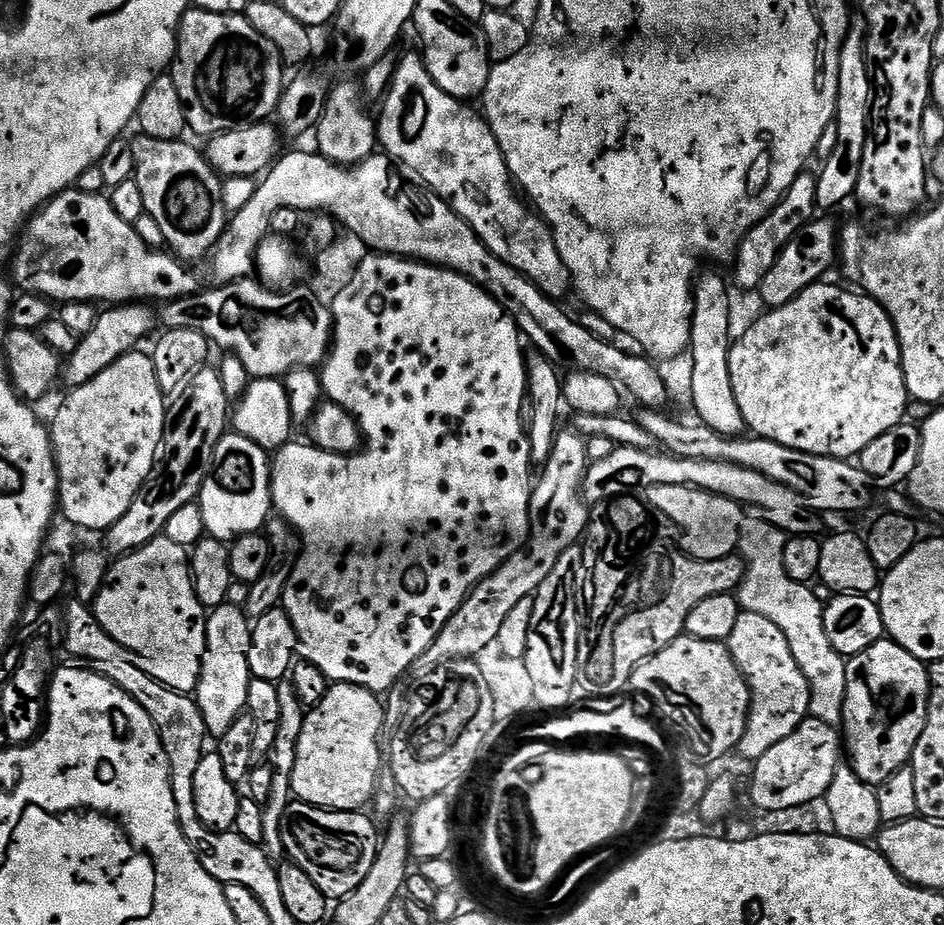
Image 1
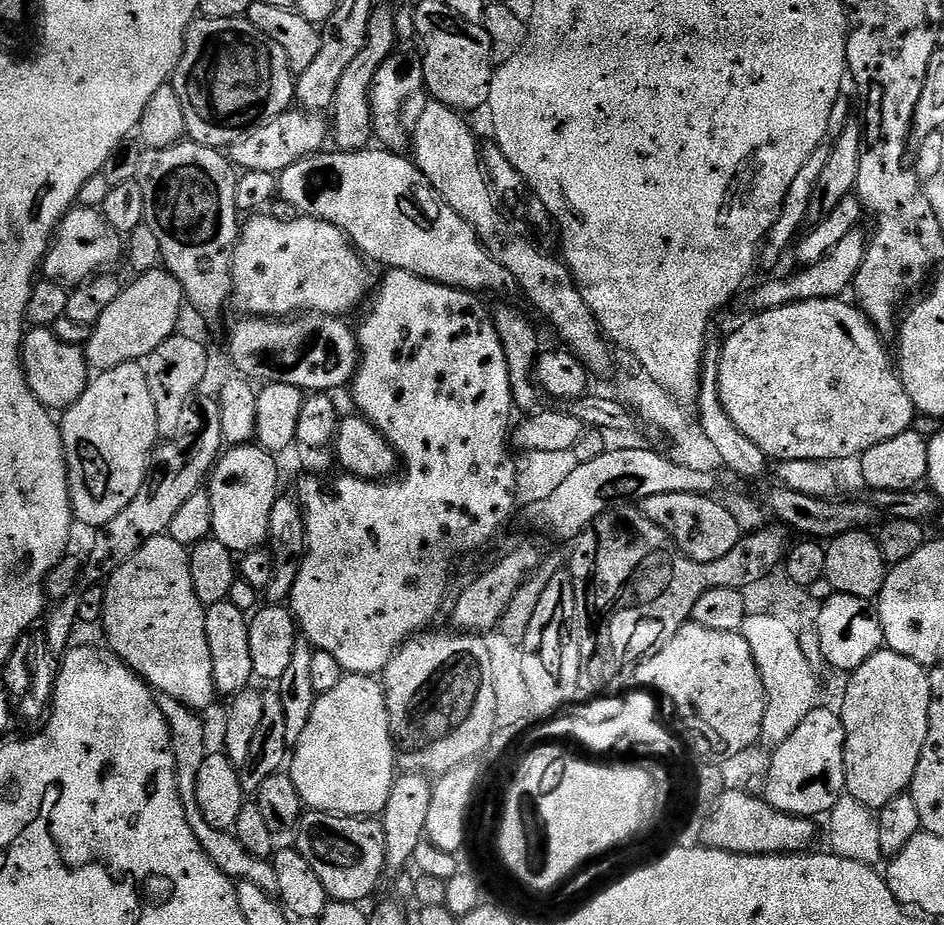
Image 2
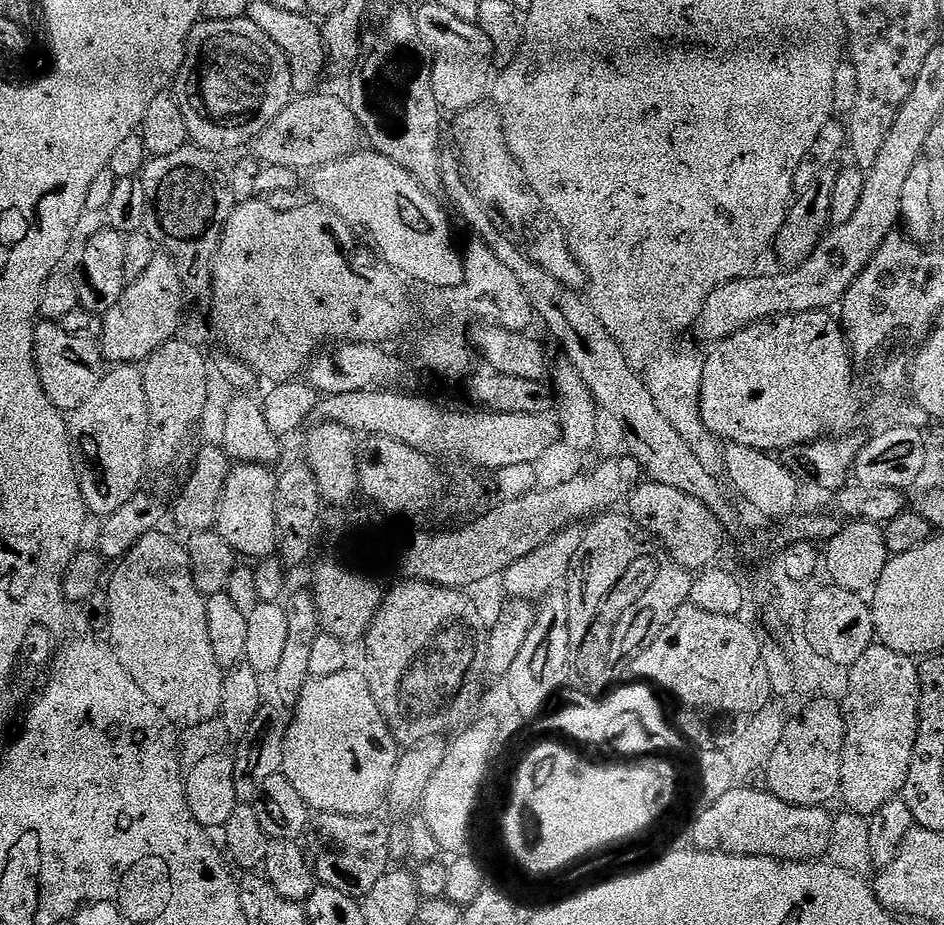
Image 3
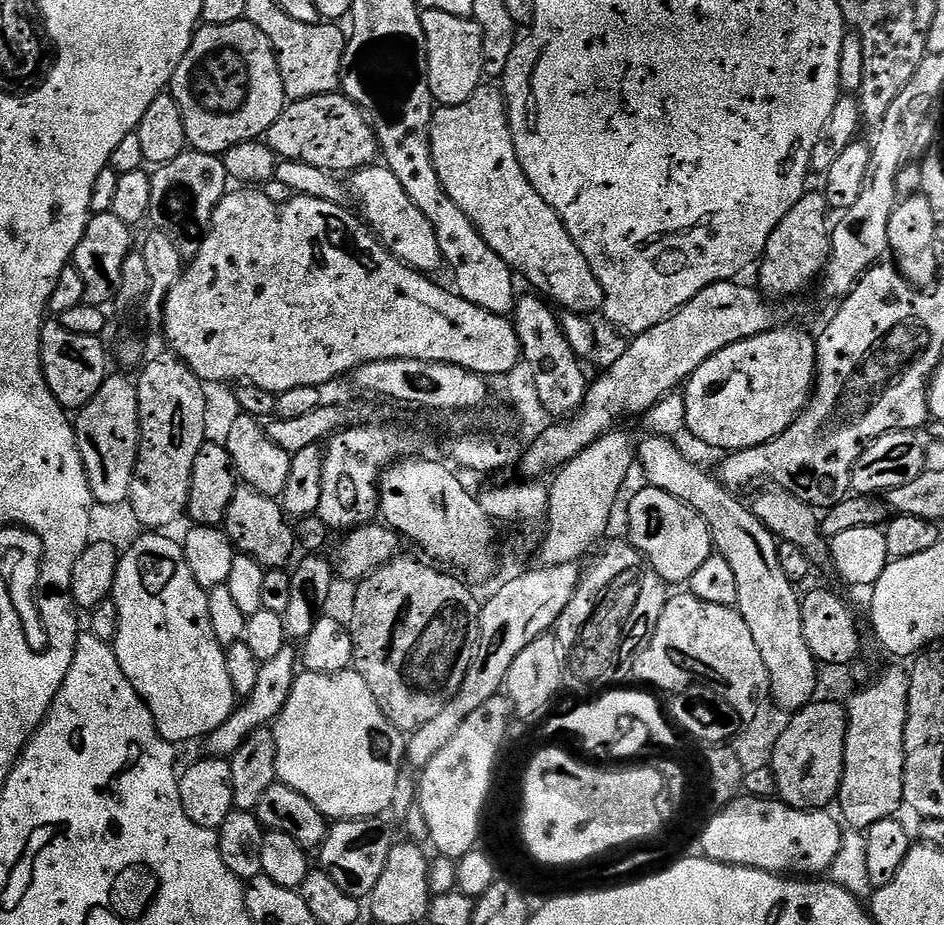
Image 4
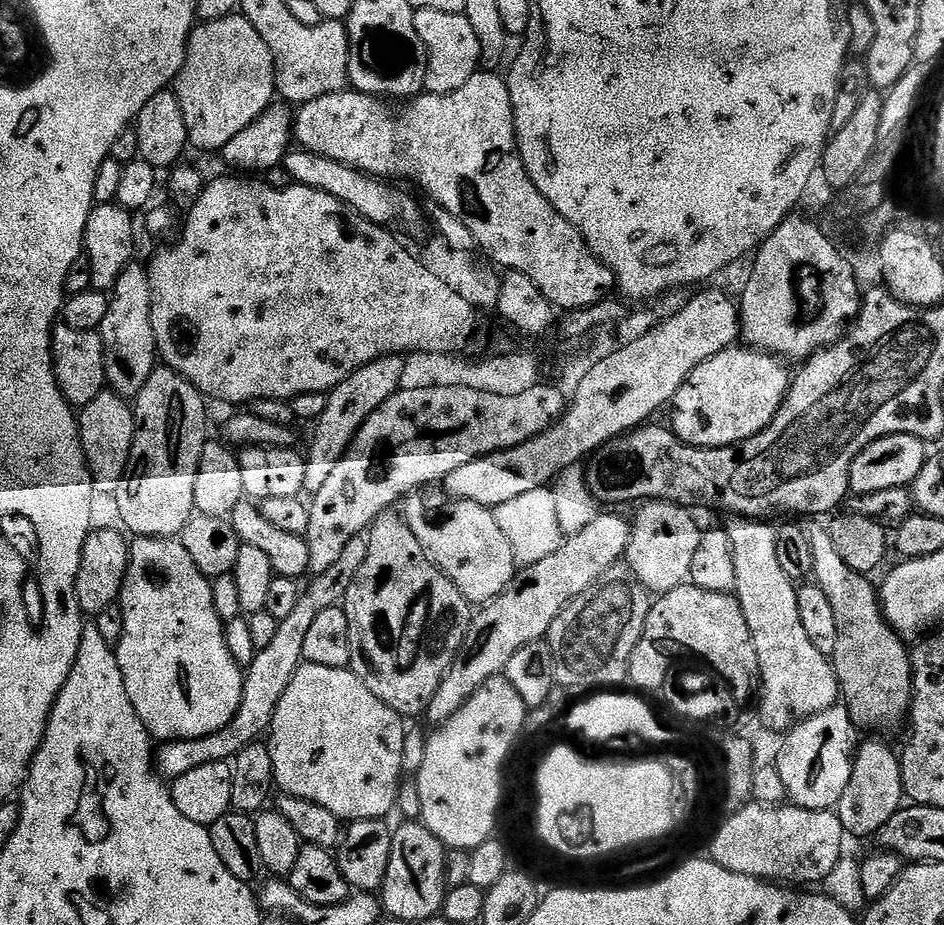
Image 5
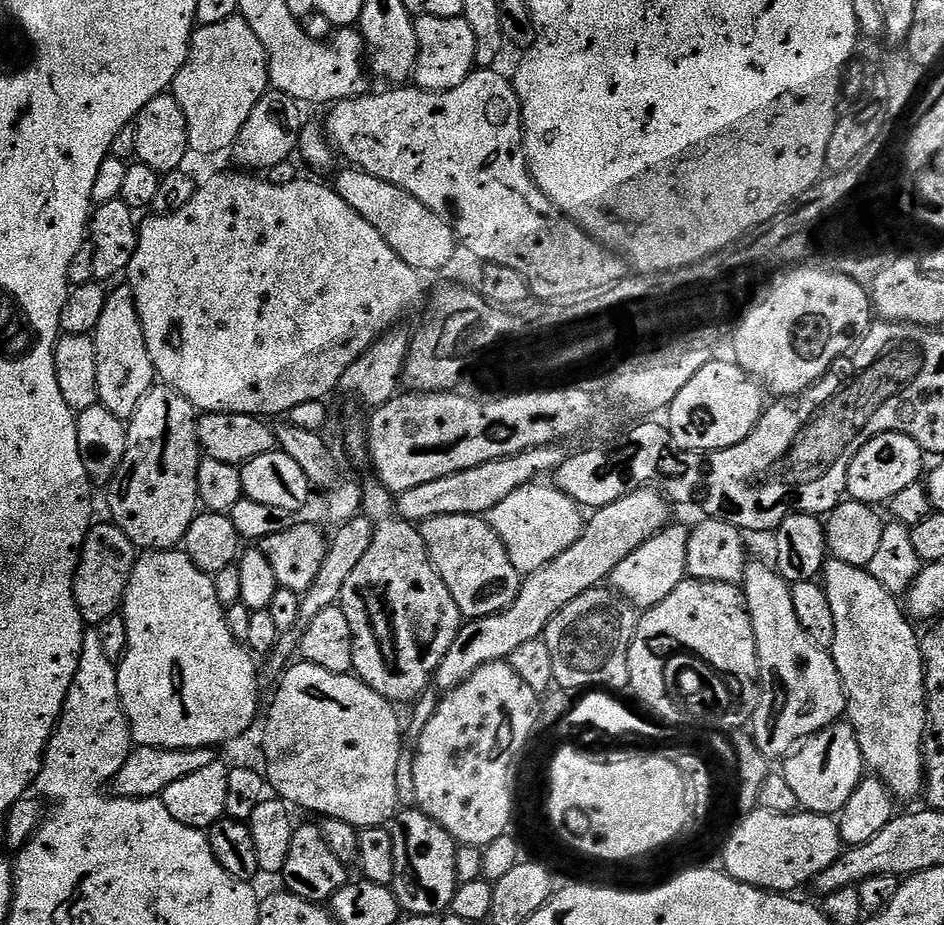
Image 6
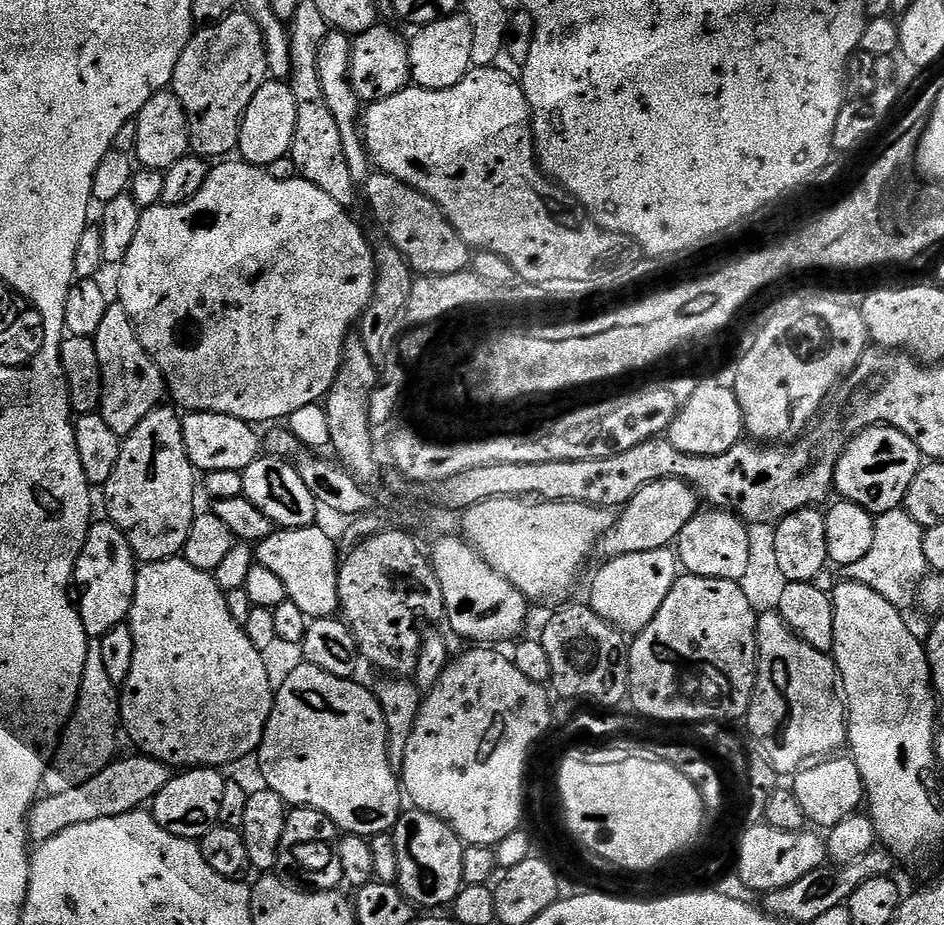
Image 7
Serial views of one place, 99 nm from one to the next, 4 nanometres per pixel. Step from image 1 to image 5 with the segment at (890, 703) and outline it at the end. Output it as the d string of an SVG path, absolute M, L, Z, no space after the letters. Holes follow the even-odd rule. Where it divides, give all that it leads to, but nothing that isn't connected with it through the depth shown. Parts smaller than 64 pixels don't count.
M868 740L863 744L864 741L855 749L850 782L846 782L846 790L842 794L838 805L838 815L841 824L849 837L875 837L882 830L882 826L886 826L886 822L890 822L890 818L894 818L894 814L900 811L906 800L904 783L900 773L899 755L895 751L892 753L880 740Z

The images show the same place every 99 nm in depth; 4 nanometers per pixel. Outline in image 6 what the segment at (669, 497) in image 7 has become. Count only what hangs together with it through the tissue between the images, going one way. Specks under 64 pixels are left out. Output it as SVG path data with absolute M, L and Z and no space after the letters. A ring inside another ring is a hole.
M639 488L636 492L618 498L618 502L610 502L610 506L597 508L587 517L578 542L570 546L570 550L562 550L558 558L554 558L546 566L527 573L520 585L520 593L514 602L496 616L487 616L481 620L467 621L461 627L458 638L454 638L454 646L446 650L446 658L438 666L434 684L441 693L452 692L461 680L470 678L474 670L486 666L495 660L507 661L522 646L522 642L541 639L554 614L562 610L578 594L586 594L586 590L603 585L611 577L618 562L625 560L638 546L650 542L669 523L668 508L670 504L655 488Z

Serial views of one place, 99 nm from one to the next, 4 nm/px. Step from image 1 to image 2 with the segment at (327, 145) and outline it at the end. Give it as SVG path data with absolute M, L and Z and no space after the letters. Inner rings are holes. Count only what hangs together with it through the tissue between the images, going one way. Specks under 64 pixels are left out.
M383 6L373 8L366 46L362 46L358 58L351 60L350 66L346 66L346 71L338 82L338 90L334 90L334 102L330 109L330 140L339 151L359 152L369 147L373 139L372 103L369 96L374 74L378 72L378 66L382 66L382 62L386 62L386 58L390 58L397 48L393 9Z

